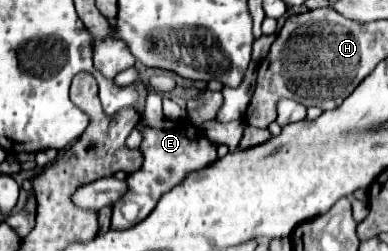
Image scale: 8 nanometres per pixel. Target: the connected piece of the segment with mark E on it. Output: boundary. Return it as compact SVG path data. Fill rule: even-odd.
M149 92L147 100L145 100L145 108L141 112L141 118L143 120L137 124L137 130L143 136L143 142L139 146L139 150L143 154L143 164L141 164L139 170L127 174L127 178L125 178L129 190L125 192L125 196L121 196L117 200L117 204L113 204L111 230L125 230L125 228L135 226L143 218L147 218L153 212L153 208L157 206L159 198L165 192L169 192L173 186L183 182L189 172L201 170L201 168L205 168L205 166L209 166L211 162L217 160L217 144L211 142L201 128L197 128L189 122L170 120L164 117L162 113L162 95L160 93ZM125 202L135 202L139 206L139 216L137 216L135 222L127 222L121 216L121 206Z

